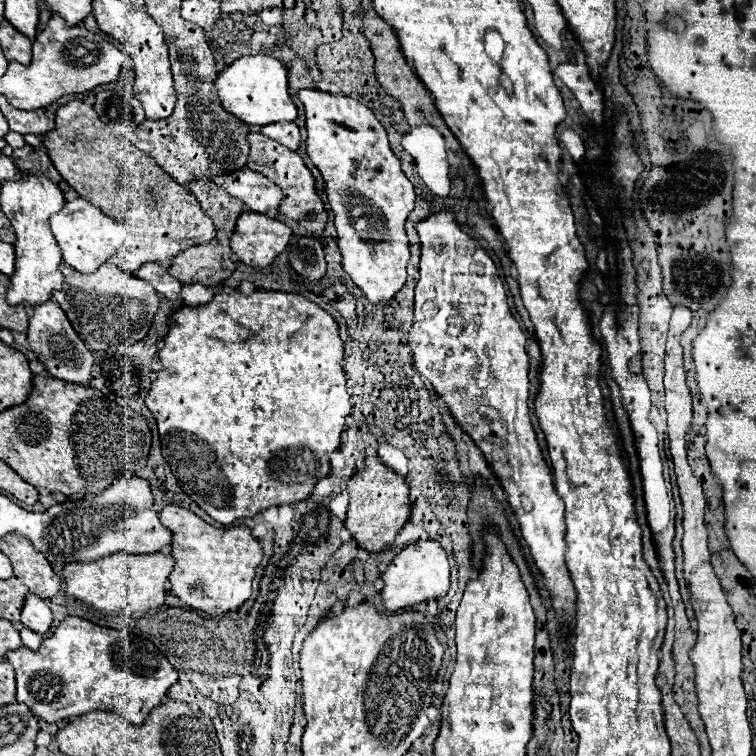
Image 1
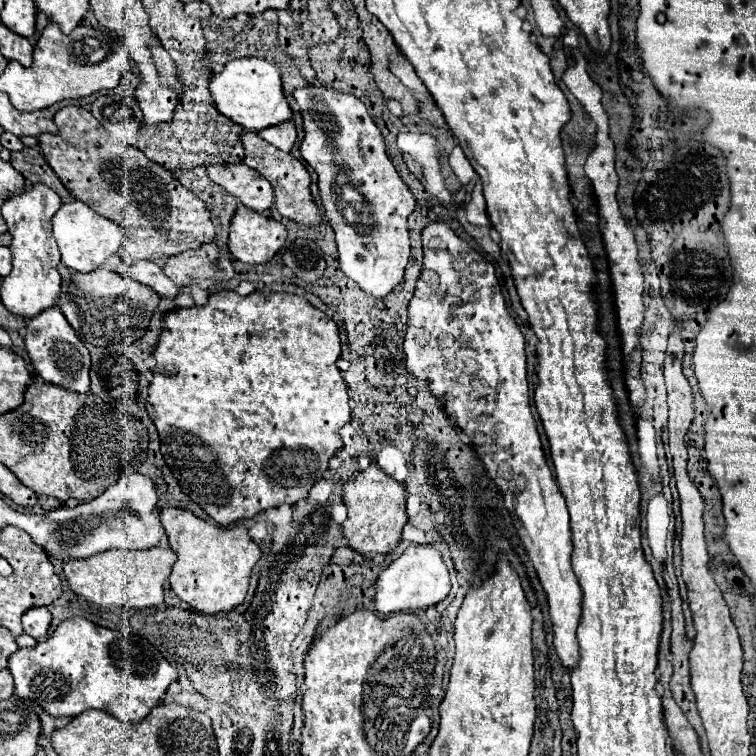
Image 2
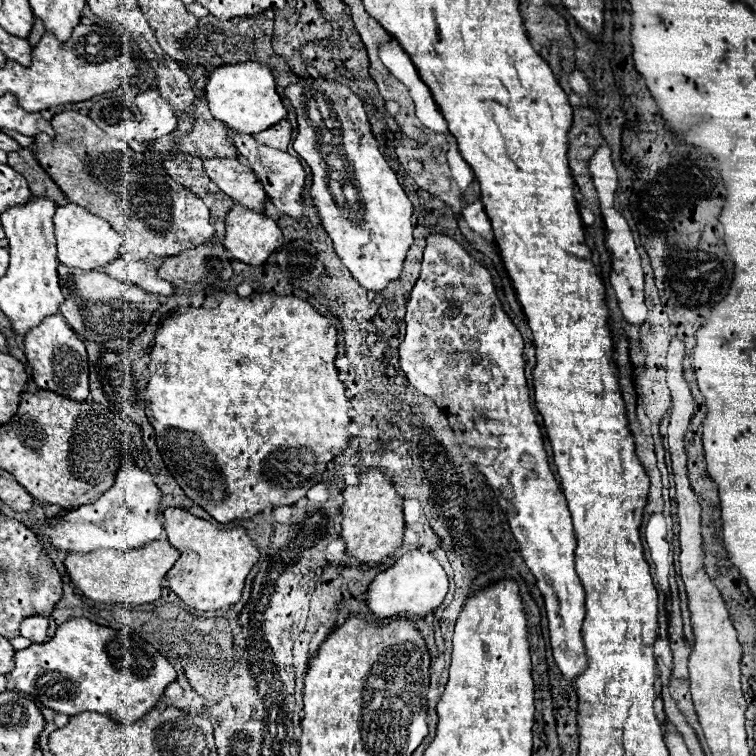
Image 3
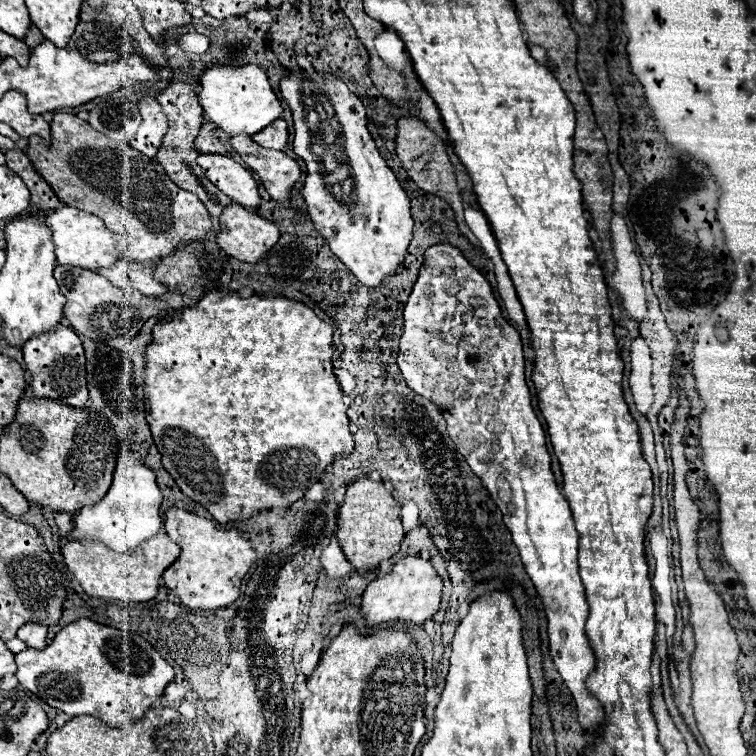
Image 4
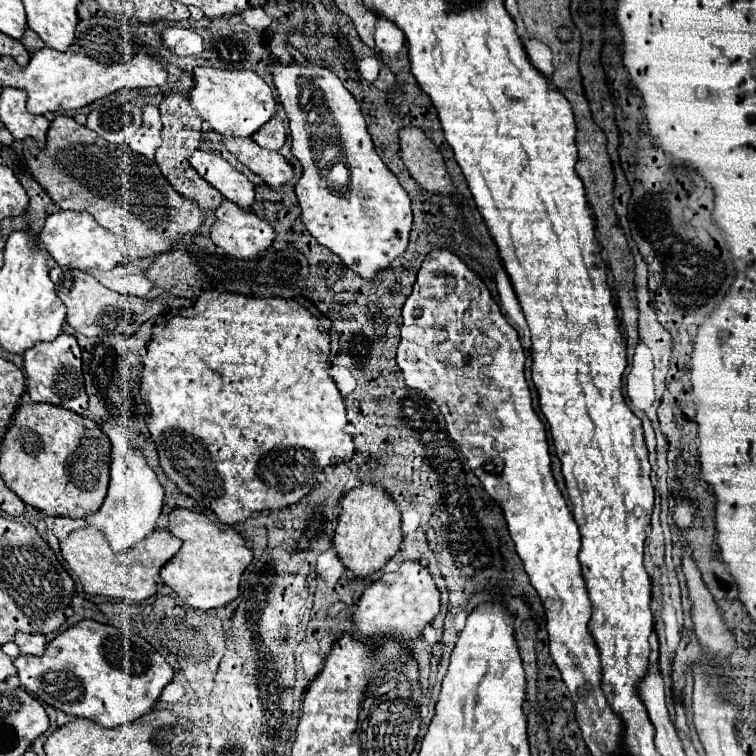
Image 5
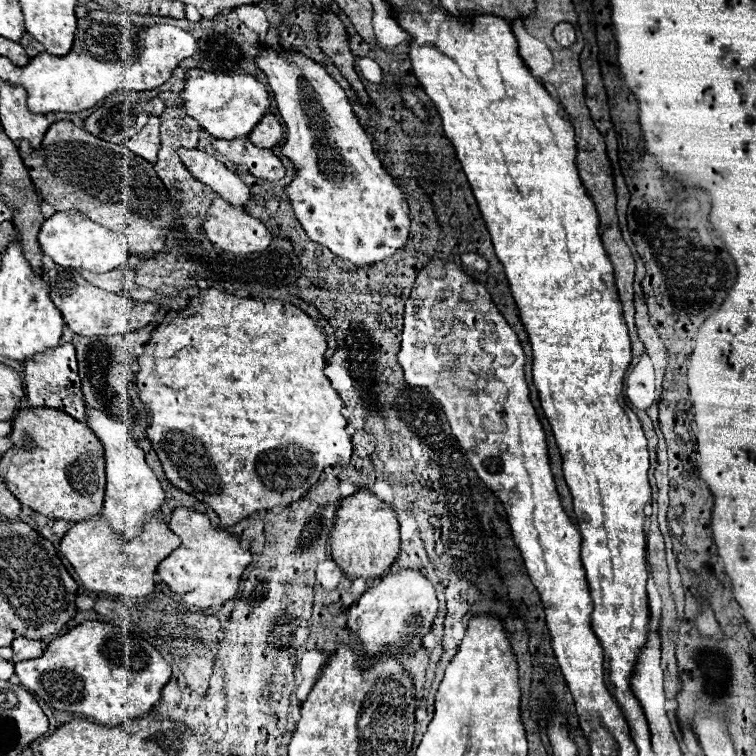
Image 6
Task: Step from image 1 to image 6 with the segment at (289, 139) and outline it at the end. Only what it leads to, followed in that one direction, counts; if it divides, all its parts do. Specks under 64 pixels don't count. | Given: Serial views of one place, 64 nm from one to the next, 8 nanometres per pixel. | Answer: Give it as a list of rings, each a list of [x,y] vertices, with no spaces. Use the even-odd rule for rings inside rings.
[[[266,114],[260,124],[248,136],[258,148],[274,148],[284,138],[284,128],[274,114]]]

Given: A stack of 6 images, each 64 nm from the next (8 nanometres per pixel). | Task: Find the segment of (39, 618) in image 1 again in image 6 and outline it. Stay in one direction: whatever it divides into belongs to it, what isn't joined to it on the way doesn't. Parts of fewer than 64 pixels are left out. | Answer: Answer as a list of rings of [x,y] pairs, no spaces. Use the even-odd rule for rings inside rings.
[[[18,636],[18,638],[12,642],[12,648],[14,648],[14,658],[12,658],[14,664],[20,662],[20,660],[38,658],[38,656],[42,656],[42,652],[44,652],[42,640],[30,640],[30,638],[24,638],[24,636]]]

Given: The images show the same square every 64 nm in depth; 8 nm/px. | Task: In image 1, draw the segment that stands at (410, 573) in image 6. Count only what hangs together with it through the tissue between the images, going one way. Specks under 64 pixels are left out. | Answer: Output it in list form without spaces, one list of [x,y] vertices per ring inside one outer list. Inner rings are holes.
[[[416,540],[394,556],[390,566],[382,574],[382,580],[384,580],[384,588],[382,588],[384,608],[390,612],[408,608],[418,602],[426,602],[428,598],[440,598],[450,588],[448,554],[438,540]]]

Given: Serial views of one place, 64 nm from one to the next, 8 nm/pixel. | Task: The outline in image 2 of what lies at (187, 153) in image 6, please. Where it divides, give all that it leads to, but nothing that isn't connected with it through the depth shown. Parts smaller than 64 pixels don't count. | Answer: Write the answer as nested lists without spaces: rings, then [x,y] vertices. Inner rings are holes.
[[[210,164],[206,168],[212,182],[242,202],[242,206],[264,212],[274,206],[274,188],[246,164]]]

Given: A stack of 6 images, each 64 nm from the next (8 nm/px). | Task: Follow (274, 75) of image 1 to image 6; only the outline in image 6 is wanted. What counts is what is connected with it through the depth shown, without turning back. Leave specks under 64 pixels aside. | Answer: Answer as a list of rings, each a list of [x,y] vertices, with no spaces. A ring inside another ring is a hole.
[[[192,68],[186,72],[186,88],[182,90],[182,104],[198,124],[220,140],[234,140],[248,136],[256,124],[270,112],[270,94],[262,82],[250,74],[214,74]]]

